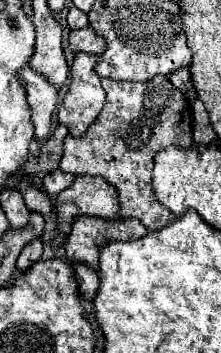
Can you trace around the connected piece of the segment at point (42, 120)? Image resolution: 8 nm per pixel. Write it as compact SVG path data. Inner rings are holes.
M28 65L24 69L20 69L16 73L16 77L24 85L24 91L26 91L26 101L32 111L36 139L46 139L50 135L52 113L56 109L58 91L42 75L28 69Z

